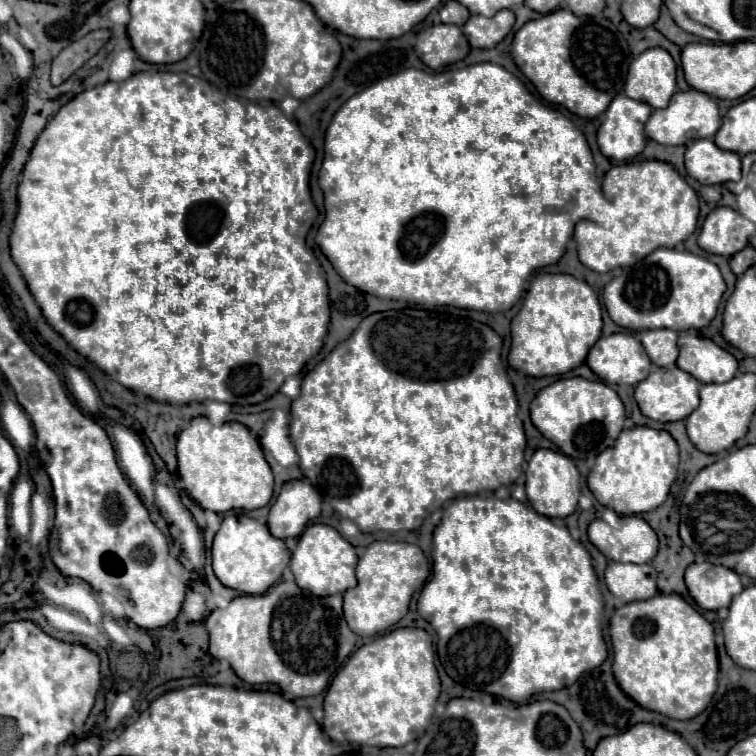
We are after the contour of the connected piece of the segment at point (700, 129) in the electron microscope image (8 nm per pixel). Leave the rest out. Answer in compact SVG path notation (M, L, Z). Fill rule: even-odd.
M688 90L688 92L676 92L668 108L652 112L646 124L646 136L658 144L678 146L678 144L684 144L688 138L714 138L720 124L722 124L722 118L718 114L716 100L698 90Z

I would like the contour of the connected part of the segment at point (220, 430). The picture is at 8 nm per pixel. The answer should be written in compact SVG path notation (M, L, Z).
M200 416L178 435L178 474L190 496L204 510L224 514L228 510L256 510L270 502L274 476L262 454L258 440L240 422L224 422L214 426Z

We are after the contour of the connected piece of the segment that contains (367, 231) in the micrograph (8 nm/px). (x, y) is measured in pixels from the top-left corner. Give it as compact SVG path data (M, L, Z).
M492 62L441 72L408 68L376 81L370 88L354 94L340 106L330 122L330 130L326 130L324 150L326 158L318 178L324 192L326 218L316 234L316 244L344 282L378 298L404 300L424 306L506 312L520 300L524 284L534 270L556 264L562 258L576 222L582 218L604 222L610 206L610 202L600 192L600 184L596 184L596 168L584 134L564 114L536 100L514 74Z

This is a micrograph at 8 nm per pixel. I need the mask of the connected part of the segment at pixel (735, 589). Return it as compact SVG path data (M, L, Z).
M708 562L690 564L686 568L684 580L690 596L704 610L718 610L722 606L730 606L732 598L744 590L736 572Z

